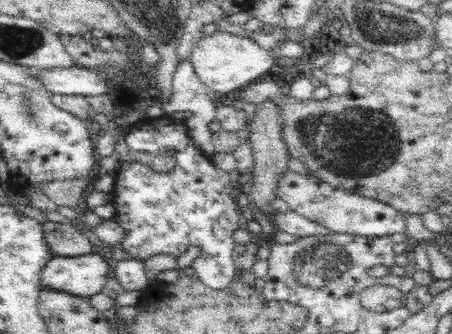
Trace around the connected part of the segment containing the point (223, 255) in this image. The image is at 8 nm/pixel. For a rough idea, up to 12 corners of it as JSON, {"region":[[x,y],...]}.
{"region":[[141,119],[124,140],[175,168],[115,174],[128,258],[199,246],[197,279],[235,276],[235,176],[195,147],[185,122]]}

